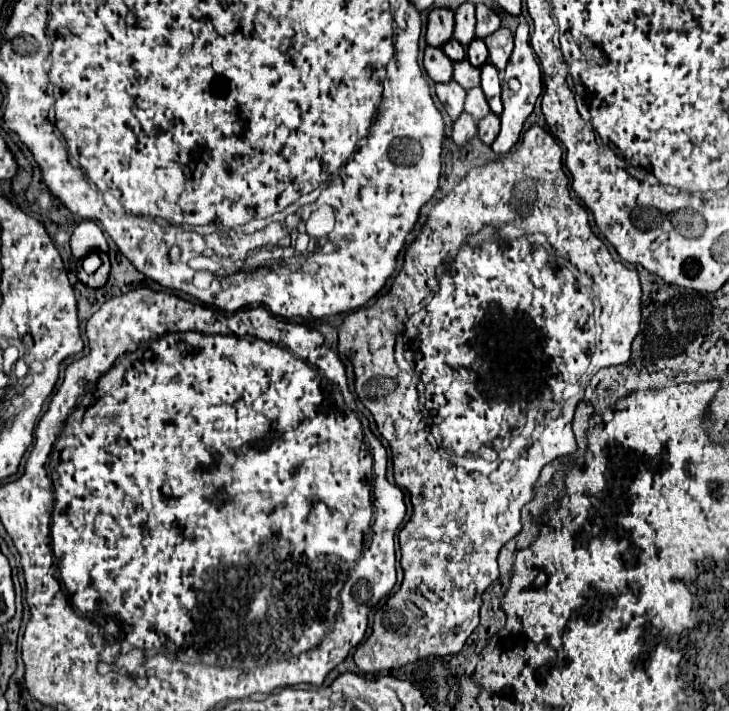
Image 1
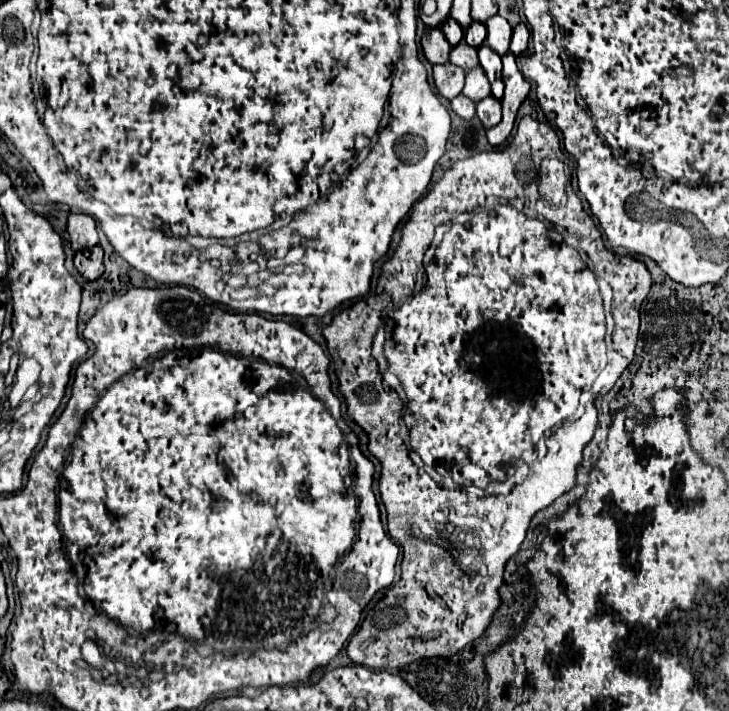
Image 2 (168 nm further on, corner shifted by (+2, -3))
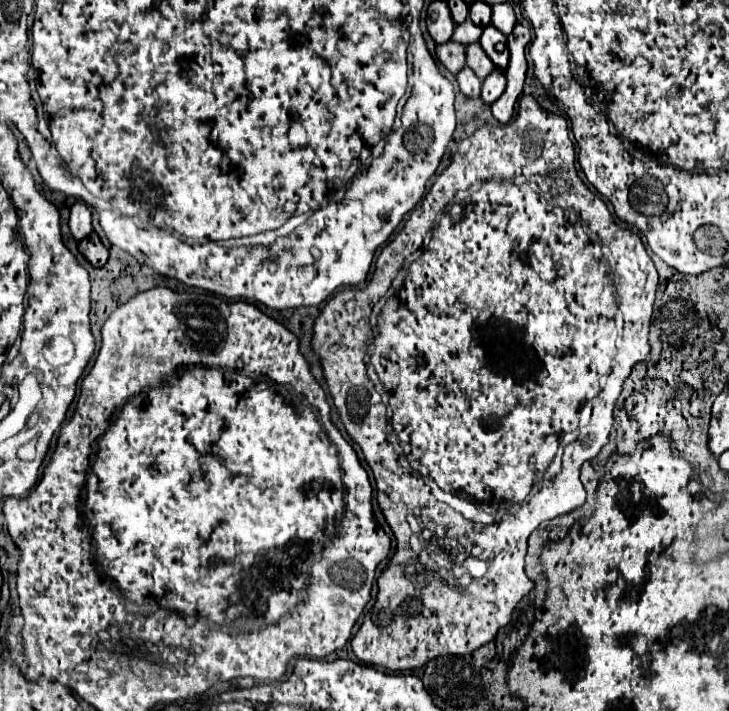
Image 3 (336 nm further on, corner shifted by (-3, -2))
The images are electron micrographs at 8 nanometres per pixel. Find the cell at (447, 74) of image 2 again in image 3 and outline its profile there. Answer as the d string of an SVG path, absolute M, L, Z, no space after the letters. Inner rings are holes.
M451 39L443 45L437 45L437 57L451 73L457 75L459 69L465 67L465 45Z

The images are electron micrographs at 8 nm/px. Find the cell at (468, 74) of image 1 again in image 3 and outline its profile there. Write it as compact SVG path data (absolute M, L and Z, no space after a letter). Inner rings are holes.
M467 17L463 23L455 25L451 39L459 41L459 43L463 43L463 45L469 45L471 41L479 41L479 33L483 33L483 29L481 29L479 25L475 25L475 23Z

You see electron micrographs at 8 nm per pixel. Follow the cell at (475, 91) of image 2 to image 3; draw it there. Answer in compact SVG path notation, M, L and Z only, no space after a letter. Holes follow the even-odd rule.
M475 41L475 43L467 45L467 65L473 67L473 71L477 73L479 79L483 79L483 77L487 77L487 73L491 73L493 61L487 57L483 47Z

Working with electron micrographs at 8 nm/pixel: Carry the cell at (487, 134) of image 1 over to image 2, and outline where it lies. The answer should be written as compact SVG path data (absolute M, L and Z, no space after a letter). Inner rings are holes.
M494 96L484 98L482 102L476 104L476 114L478 114L478 118L480 118L480 122L482 122L482 126L486 130L490 130L490 126L498 126L498 122L502 118L500 108L502 106L500 106L500 102Z

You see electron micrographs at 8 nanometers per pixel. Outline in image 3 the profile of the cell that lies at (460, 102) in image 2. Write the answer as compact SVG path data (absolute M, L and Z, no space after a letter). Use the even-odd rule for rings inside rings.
M465 65L465 69L459 71L457 83L459 83L459 89L467 97L479 97L479 93L481 93L481 79L473 73L473 69L469 65Z

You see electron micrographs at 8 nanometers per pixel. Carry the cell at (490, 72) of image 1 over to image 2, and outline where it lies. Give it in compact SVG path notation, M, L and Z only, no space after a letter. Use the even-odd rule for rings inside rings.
M480 46L478 48L478 58L480 58L480 66L486 70L486 76L490 80L492 86L492 96L502 100L502 90L504 90L504 82L502 82L502 62L500 56L494 54L488 46Z

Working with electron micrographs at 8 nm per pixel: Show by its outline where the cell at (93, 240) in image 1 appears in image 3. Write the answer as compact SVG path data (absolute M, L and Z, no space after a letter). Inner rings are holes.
M77 201L77 203L71 207L69 229L71 229L71 233L73 233L73 237L75 237L77 241L81 241L83 237L87 237L87 235L93 233L93 227L91 227L91 211L87 209L85 203Z

